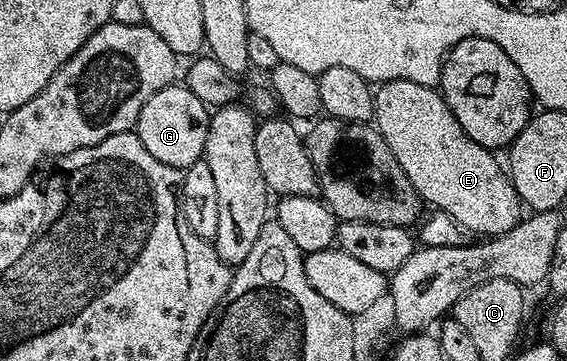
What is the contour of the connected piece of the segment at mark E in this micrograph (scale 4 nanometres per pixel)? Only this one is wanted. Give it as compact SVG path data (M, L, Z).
M390 80L381 82L374 90L374 125L376 131L386 140L390 152L394 152L394 160L402 164L402 172L406 172L406 180L414 184L429 207L449 214L465 231L476 233L476 236L495 236L510 232L522 220L522 203L514 184L508 179L507 169L496 159L493 151L482 144L470 140L466 132L462 132L462 124L450 112L444 95L439 89L414 84L410 80Z

